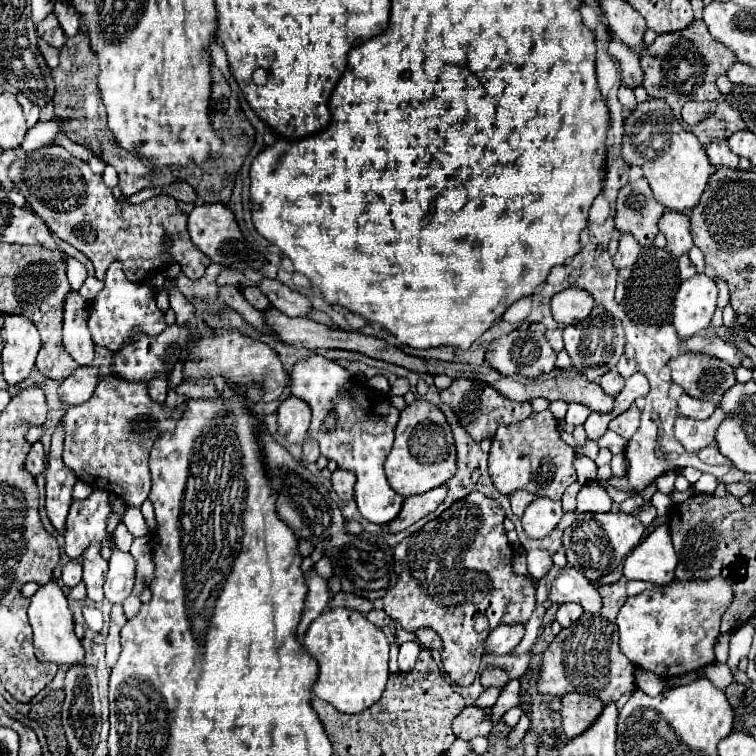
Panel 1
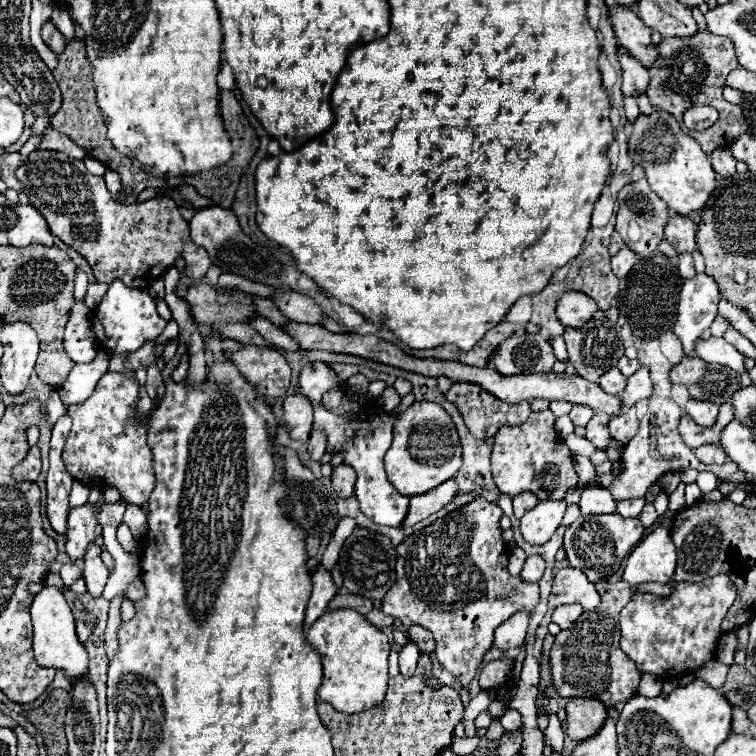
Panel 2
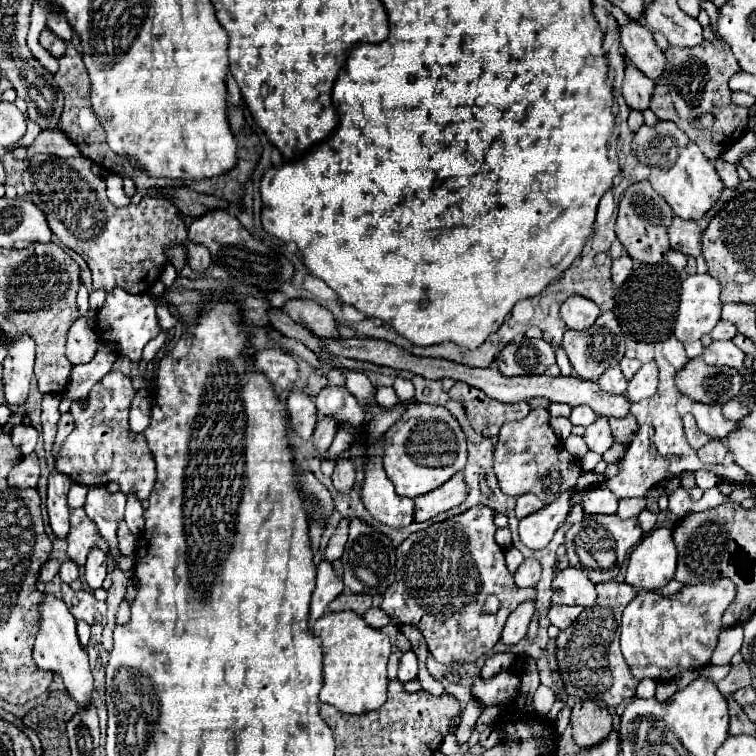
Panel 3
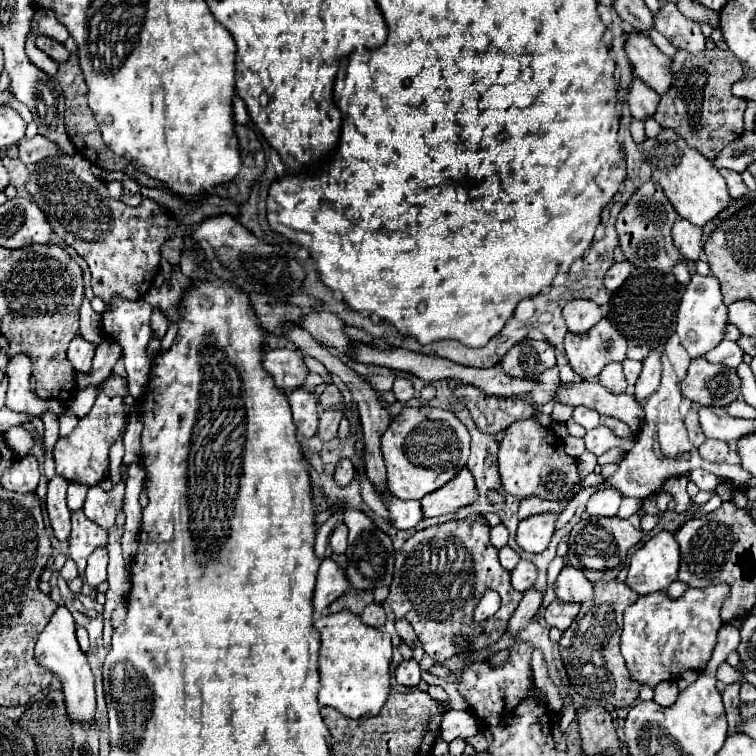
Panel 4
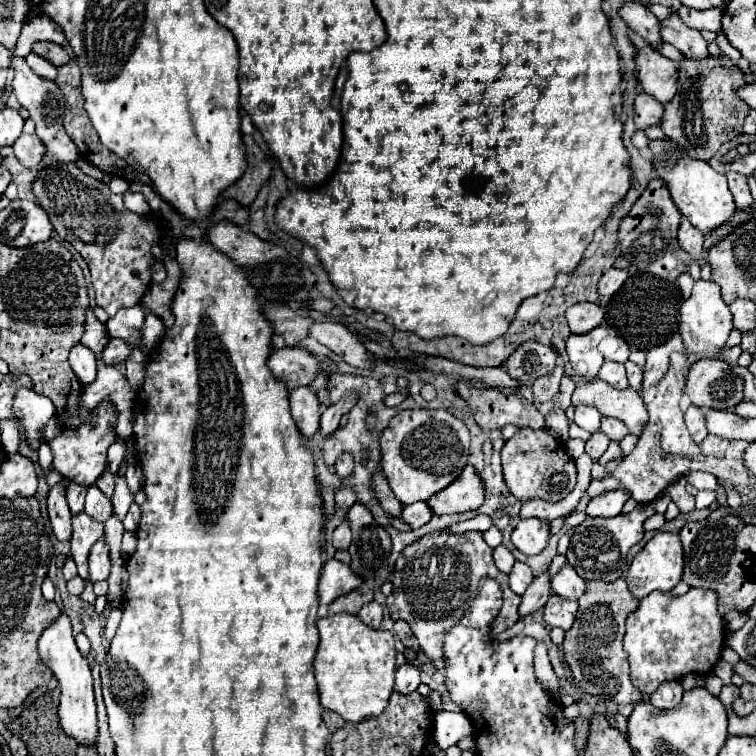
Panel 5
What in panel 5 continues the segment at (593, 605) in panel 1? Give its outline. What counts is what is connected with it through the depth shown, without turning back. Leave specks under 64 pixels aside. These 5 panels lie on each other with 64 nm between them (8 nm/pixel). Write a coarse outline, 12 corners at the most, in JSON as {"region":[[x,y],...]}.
{"region":[[570,564],[552,578],[552,590],[576,600],[584,594],[584,580]]}

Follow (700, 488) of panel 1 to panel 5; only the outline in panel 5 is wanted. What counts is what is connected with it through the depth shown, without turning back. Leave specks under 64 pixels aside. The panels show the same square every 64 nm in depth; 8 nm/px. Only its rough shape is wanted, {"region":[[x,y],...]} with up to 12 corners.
{"region":[[704,472],[686,474],[696,490],[716,490],[718,480]]}

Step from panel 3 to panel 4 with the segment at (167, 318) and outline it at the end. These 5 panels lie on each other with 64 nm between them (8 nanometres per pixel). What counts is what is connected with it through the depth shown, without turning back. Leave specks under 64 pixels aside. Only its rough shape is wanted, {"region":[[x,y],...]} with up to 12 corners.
{"region":[[160,310],[152,312],[154,338],[164,338],[168,320]]}

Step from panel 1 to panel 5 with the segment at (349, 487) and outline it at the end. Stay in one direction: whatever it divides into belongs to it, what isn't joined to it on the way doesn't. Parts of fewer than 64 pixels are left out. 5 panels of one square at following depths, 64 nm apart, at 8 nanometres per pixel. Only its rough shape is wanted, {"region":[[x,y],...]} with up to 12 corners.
{"region":[[350,452],[336,460],[338,478],[346,480],[354,470]]}

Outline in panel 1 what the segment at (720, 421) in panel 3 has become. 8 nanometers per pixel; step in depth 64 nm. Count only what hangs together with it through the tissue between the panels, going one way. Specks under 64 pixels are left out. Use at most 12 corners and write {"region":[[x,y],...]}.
{"region":[[688,394],[678,400],[678,414],[704,420],[716,404],[696,400]]}

